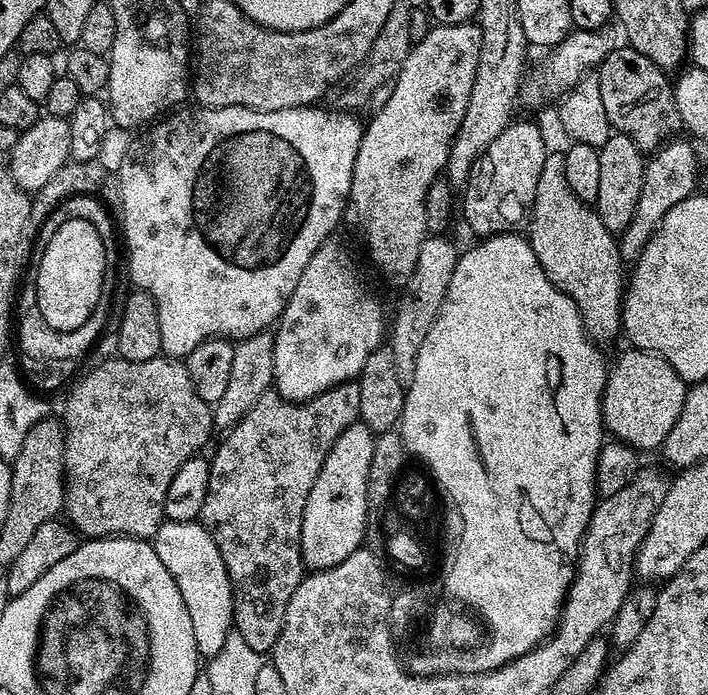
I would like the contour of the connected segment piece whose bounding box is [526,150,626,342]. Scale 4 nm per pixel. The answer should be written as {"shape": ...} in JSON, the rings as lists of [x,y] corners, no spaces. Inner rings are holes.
{"shape":[[[549,151],[546,162],[542,162],[538,194],[534,194],[527,228],[526,239],[546,278],[578,306],[584,331],[589,337],[596,342],[619,337],[626,291],[626,268],[623,268],[620,246],[614,233],[602,226],[602,218],[598,218],[595,207],[583,204],[574,190],[570,190],[566,183],[563,151]]]}

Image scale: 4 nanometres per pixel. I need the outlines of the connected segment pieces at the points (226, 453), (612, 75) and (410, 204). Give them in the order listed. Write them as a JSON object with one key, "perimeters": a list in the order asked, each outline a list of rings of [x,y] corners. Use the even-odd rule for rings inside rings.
{"perimeters":[[[[348,380],[346,383],[334,386],[314,398],[299,402],[288,400],[280,395],[279,392],[270,390],[266,394],[262,394],[262,398],[258,398],[258,402],[254,402],[250,414],[246,414],[237,424],[223,433],[224,441],[217,446],[216,453],[210,456],[210,463],[208,465],[210,482],[206,490],[206,502],[202,502],[202,510],[198,520],[214,538],[214,542],[222,554],[222,562],[226,562],[226,574],[232,583],[232,601],[234,602],[232,622],[234,632],[235,635],[241,636],[244,639],[246,646],[250,646],[250,650],[261,654],[271,653],[272,647],[278,642],[278,634],[282,634],[286,606],[290,606],[290,597],[294,595],[294,590],[298,590],[301,580],[306,575],[302,550],[300,549],[302,514],[306,514],[306,498],[310,498],[310,490],[318,478],[318,470],[322,470],[322,462],[326,462],[326,454],[330,454],[330,446],[334,446],[334,442],[338,442],[338,434],[342,434],[342,430],[346,430],[346,426],[350,426],[360,420],[361,406],[362,397],[358,394],[358,383],[356,380]]],[[[631,46],[614,50],[598,66],[602,106],[606,106],[606,118],[619,135],[630,138],[640,151],[651,154],[664,147],[681,131],[678,106],[672,93],[674,84],[667,80],[665,69],[659,68],[646,54]]],[[[475,23],[429,27],[426,38],[415,41],[406,62],[402,62],[402,74],[398,74],[398,82],[394,82],[394,94],[386,98],[380,109],[371,113],[372,121],[364,124],[358,158],[354,158],[354,174],[344,220],[364,239],[368,256],[376,263],[377,270],[397,286],[403,285],[414,274],[418,250],[422,250],[424,237],[429,235],[424,205],[426,190],[430,190],[433,182],[448,167],[452,143],[458,134],[458,126],[462,126],[466,102],[470,102],[479,53],[480,30]]]]}

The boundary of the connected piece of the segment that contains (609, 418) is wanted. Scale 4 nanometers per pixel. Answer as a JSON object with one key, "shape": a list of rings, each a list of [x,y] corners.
{"shape":[[[627,350],[611,365],[604,387],[604,427],[615,439],[631,448],[659,449],[666,434],[674,430],[686,391],[685,381],[660,356]]]}

